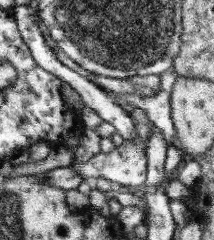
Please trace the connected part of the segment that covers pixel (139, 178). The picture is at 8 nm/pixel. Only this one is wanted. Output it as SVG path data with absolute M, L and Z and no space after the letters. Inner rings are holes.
M135 108L130 113L135 122L136 139L127 139L122 145L116 146L114 150L105 155L94 157L89 162L74 162L75 167L88 182L93 183L96 178L103 177L112 180L117 186L142 188L148 180L148 140L152 136L153 124L147 119L147 112L141 108Z

